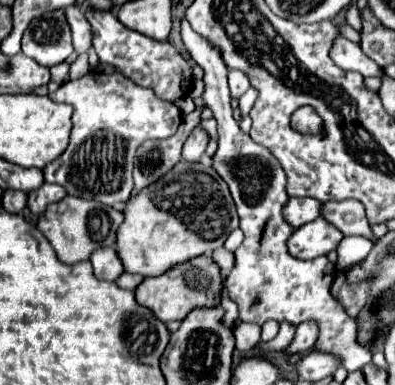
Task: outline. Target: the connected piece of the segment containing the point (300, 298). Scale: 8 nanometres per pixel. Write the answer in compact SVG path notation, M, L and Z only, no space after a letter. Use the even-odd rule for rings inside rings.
M185 17L181 19L181 39L191 59L203 69L203 101L217 119L219 135L219 147L211 159L213 169L229 185L241 217L241 229L245 233L245 241L235 251L235 265L225 279L225 289L237 303L241 321L263 325L265 321L275 319L279 323L287 321L295 327L301 325L301 321L315 321L319 327L319 337L311 351L333 355L341 367L357 369L367 365L371 361L371 353L363 351L363 347L355 347L355 319L349 317L345 309L329 295L335 265L327 257L301 261L287 251L287 239L295 231L283 219L283 207L289 201L285 191L287 177L271 151L255 143L247 133L241 131L239 123L235 121L227 85L227 65L221 57L221 51L205 37L195 33Z

